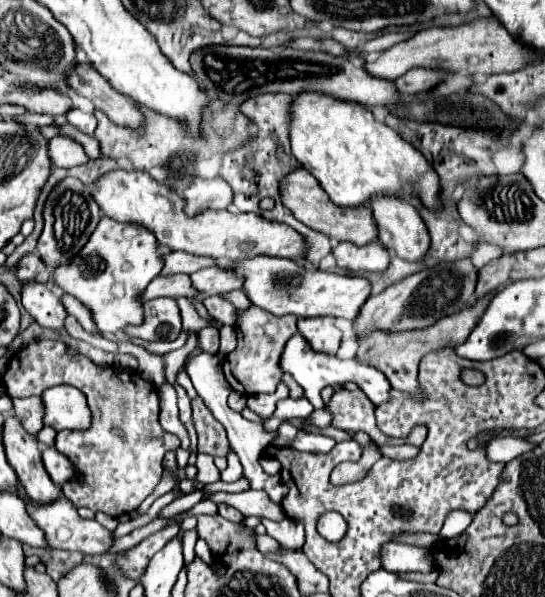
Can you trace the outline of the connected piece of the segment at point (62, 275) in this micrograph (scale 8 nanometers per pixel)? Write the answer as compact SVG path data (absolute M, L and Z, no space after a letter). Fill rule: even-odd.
M102 218L98 222L96 230L92 232L90 240L82 248L82 252L78 252L78 256L74 256L74 260L70 260L70 264L62 264L62 266L54 268L52 278L64 290L64 294L74 296L92 312L98 332L120 332L122 326L126 326L126 324L140 324L142 322L142 304L136 300L136 296L162 270L162 256L156 252L156 244L158 242L156 242L154 234L138 224L128 224L128 222L120 224L110 218Z

